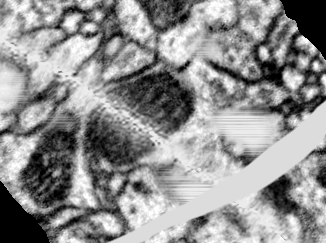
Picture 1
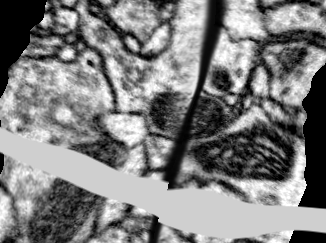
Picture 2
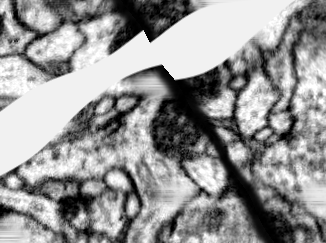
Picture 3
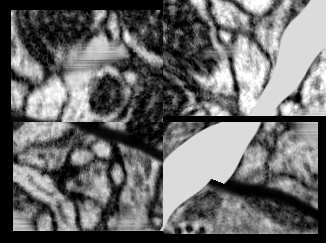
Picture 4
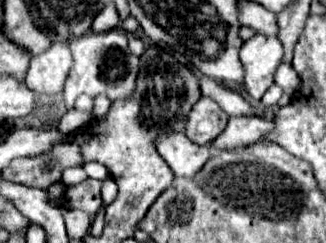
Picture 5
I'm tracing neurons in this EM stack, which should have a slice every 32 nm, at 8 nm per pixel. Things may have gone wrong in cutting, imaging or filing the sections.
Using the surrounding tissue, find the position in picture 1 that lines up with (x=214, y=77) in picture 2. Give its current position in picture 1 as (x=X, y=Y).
(x=151, y=185)

